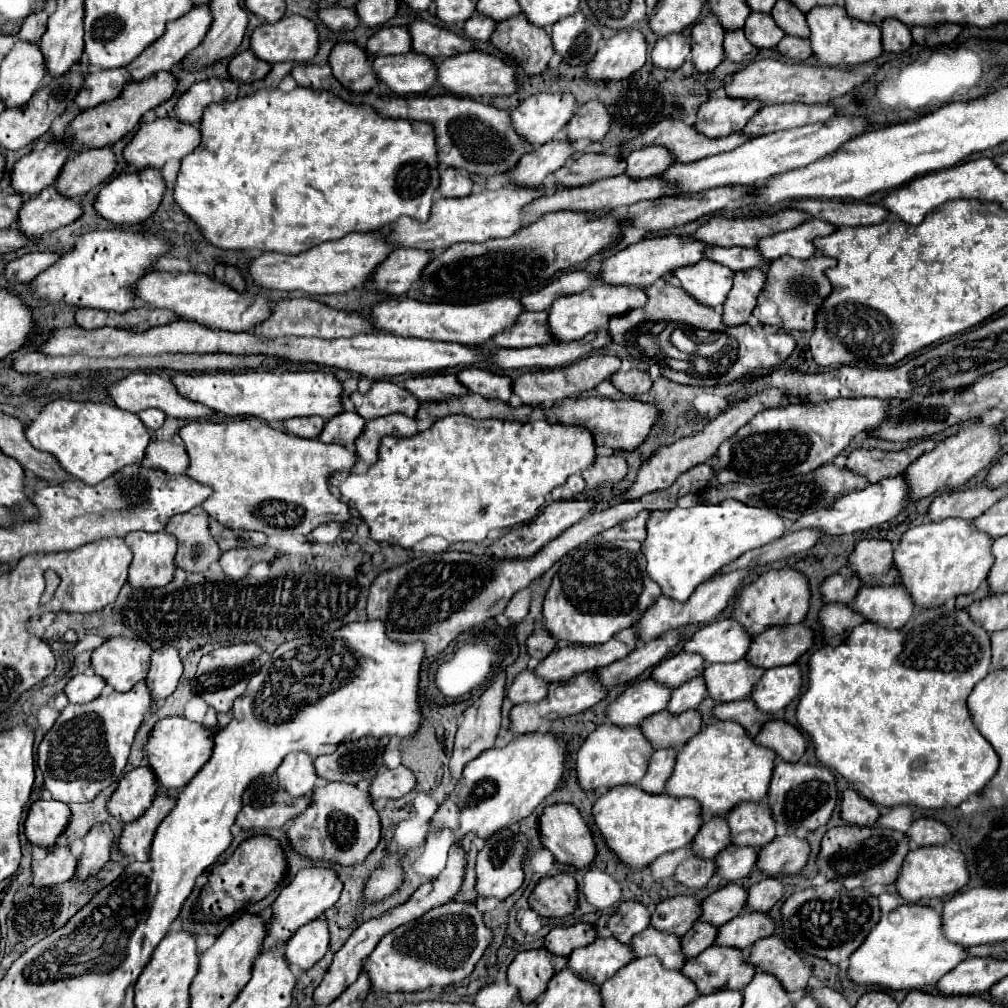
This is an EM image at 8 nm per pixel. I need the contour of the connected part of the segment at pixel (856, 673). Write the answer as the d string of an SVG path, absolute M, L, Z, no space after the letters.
M947 607L919 609L901 629L895 629L895 631L877 627L873 623L863 623L863 625L857 625L839 647L823 647L809 657L809 685L807 685L807 691L799 697L797 723L803 729L803 733L811 739L815 747L815 757L819 759L819 763L831 771L835 769L857 793L861 793L871 803L885 805L885 807L915 805L923 809L941 809L943 805L957 807L969 795L979 793L999 767L999 757L995 749L987 743L987 739L973 725L967 705L965 705L971 689L975 687L975 683L979 683L989 673L989 667L991 667L989 633L983 631L979 625L975 625L965 609L963 611L947 609Z

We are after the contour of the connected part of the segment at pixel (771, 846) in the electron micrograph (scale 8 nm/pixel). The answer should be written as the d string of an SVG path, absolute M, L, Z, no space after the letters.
M781 835L767 843L757 855L755 867L767 877L783 877L801 873L809 855L809 845L805 839L795 835Z

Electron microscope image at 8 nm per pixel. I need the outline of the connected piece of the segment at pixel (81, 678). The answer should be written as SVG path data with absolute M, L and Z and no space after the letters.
M75 675L65 687L65 695L71 703L89 703L103 693L105 685L105 679L99 675Z

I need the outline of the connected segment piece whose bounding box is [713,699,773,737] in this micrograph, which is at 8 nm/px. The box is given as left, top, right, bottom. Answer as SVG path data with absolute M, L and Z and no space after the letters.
M741 699L741 701L733 701L733 703L719 703L713 709L713 717L719 721L735 721L739 725L743 725L743 729L747 731L749 737L755 737L761 729L763 723L767 723L769 719L773 719L771 715L759 713L759 709L755 709L755 703L749 699Z

